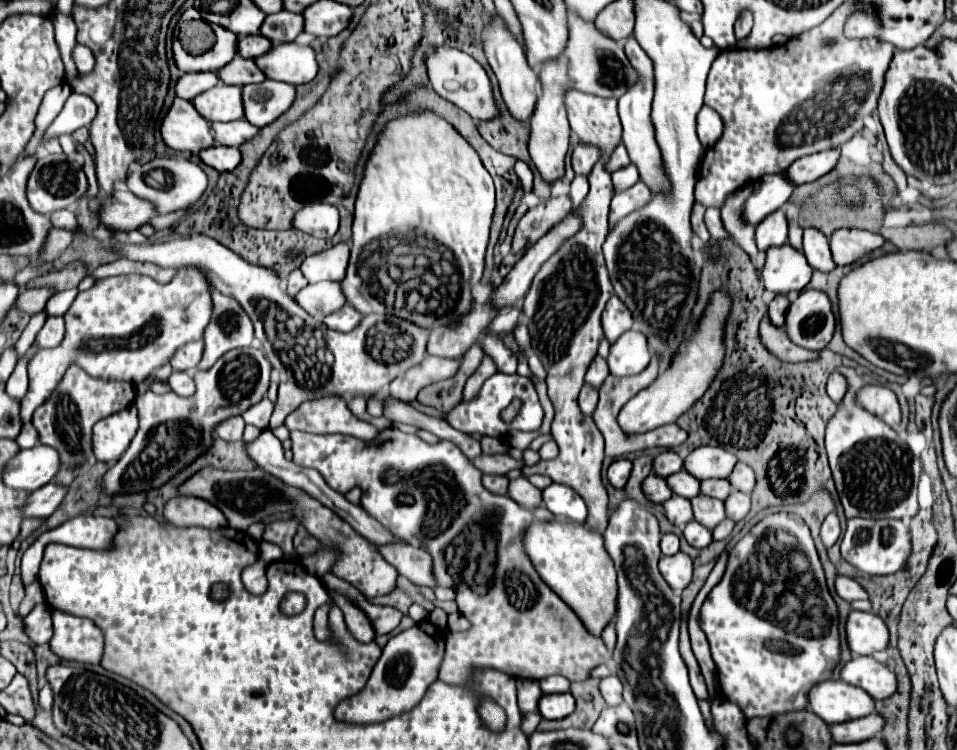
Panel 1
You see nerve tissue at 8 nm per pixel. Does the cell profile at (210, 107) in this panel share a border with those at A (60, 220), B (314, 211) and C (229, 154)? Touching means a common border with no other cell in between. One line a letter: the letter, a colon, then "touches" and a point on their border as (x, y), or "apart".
A: apart
B: apart
C: apart

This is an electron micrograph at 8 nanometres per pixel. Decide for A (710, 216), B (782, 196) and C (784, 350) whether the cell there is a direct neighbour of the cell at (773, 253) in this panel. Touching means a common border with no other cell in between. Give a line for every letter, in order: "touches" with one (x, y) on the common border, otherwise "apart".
A: apart
B: apart
C: apart

